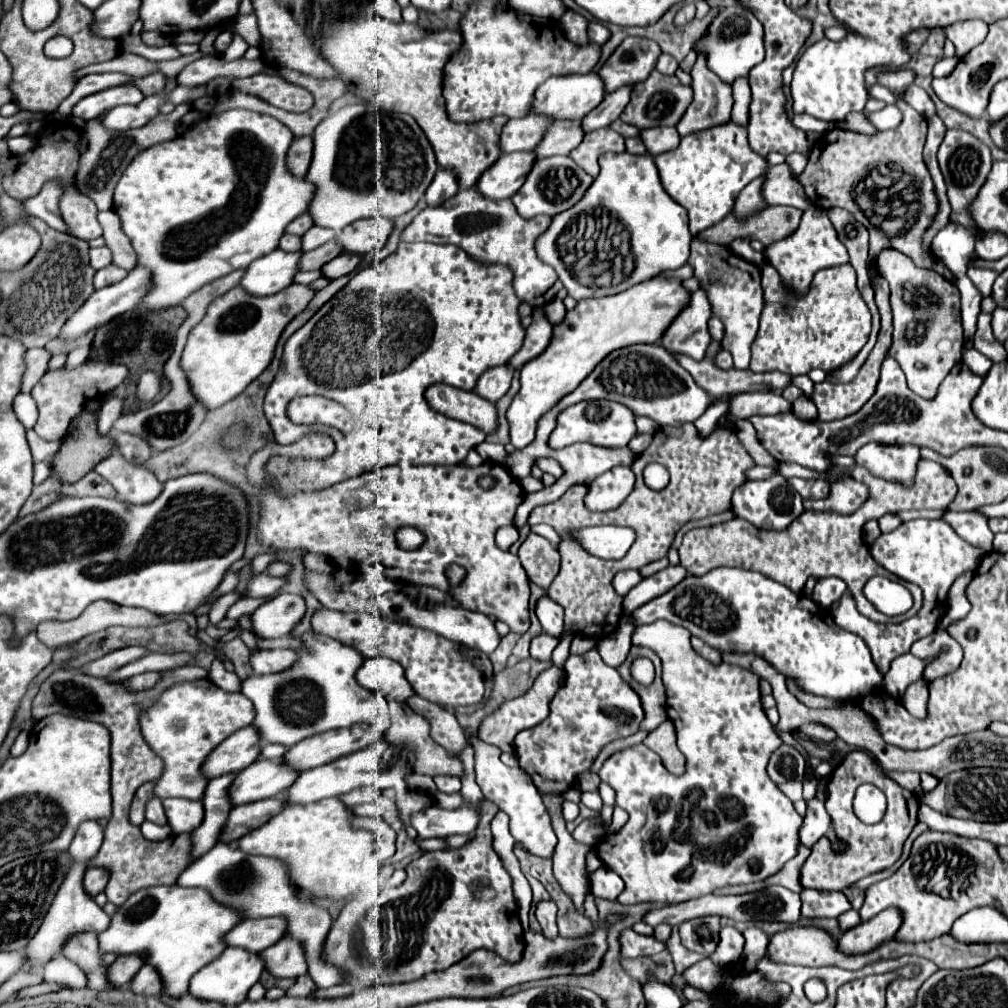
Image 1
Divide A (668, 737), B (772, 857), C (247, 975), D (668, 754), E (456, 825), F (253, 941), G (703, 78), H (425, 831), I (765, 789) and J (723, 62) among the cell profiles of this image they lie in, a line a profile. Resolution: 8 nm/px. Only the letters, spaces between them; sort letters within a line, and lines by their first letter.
A D
B I
C
E H
F
G
J

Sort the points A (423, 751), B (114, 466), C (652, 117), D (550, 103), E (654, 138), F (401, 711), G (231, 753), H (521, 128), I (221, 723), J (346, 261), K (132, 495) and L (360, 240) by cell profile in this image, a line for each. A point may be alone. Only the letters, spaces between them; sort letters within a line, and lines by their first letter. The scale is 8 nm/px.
A F
B K
C
D
E
G
H
I
J
L

